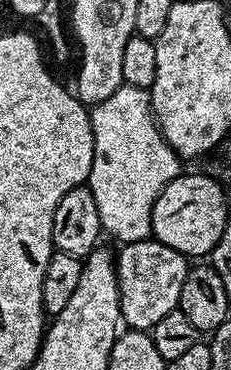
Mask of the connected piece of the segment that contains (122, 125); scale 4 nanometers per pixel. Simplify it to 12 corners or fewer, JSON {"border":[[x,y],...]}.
{"border":[[147,92],[93,104],[101,230],[151,238],[155,198],[184,163]]}

